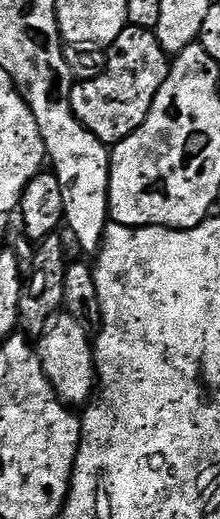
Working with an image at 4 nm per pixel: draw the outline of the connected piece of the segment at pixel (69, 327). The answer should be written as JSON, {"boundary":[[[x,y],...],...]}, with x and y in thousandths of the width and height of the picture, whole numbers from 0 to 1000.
{"boundary":[[[295,601],[250,605],[168,653],[164,672],[218,732],[305,782],[373,786],[432,765],[436,715],[418,644],[382,632],[382,624],[345,617],[345,609]]]}

